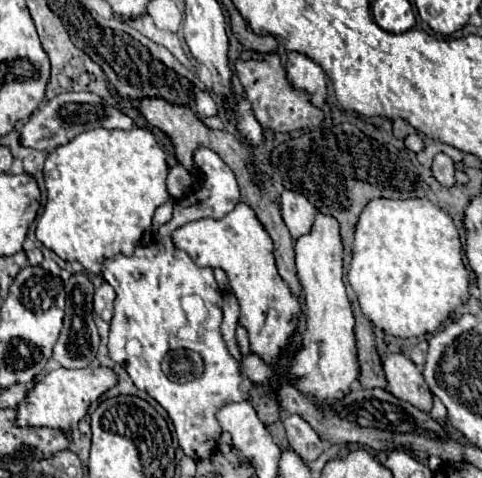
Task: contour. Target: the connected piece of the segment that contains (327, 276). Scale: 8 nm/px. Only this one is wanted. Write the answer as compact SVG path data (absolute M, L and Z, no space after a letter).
M316 212L312 230L300 236L294 244L296 250L296 270L300 284L304 288L304 314L306 330L300 352L296 352L290 378L292 384L302 394L314 394L318 402L332 404L350 392L350 384L358 376L356 366L356 344L354 344L354 316L350 300L346 296L346 286L342 282L342 238L340 224L336 218Z

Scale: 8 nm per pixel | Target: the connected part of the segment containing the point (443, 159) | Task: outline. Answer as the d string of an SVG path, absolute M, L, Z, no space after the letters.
M438 152L434 156L434 164L432 164L432 174L434 178L444 184L444 186L452 186L456 180L454 180L454 160L444 154L444 152Z

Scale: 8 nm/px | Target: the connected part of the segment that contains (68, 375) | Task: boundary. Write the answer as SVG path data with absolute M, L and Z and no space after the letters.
M56 368L44 378L36 380L32 390L16 404L16 426L40 426L40 428L74 428L88 412L88 406L116 384L116 374L110 368L82 368L66 370Z

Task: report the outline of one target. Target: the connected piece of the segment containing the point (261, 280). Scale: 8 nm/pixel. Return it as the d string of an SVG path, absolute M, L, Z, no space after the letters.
M238 202L230 214L220 220L202 218L188 222L174 230L174 246L184 250L198 266L222 268L230 278L230 290L240 304L240 324L250 334L250 350L264 362L274 362L280 350L290 342L298 316L302 312L300 300L290 292L280 278L274 260L272 238L264 230L256 212L246 202Z

